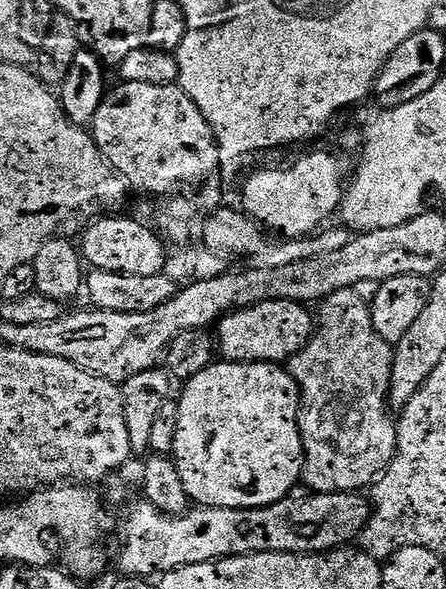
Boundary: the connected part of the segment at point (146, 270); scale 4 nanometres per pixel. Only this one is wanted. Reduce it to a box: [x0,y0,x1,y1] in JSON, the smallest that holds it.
[82,216,168,276]

